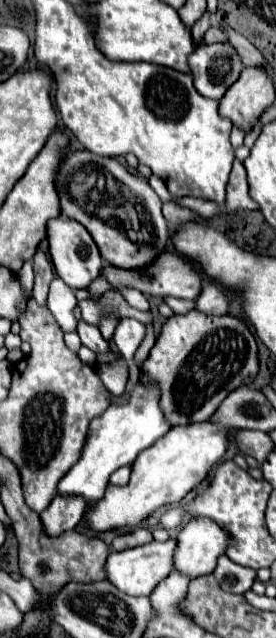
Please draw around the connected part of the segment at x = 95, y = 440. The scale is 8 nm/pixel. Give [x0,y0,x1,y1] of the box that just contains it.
[57,383,169,505]

